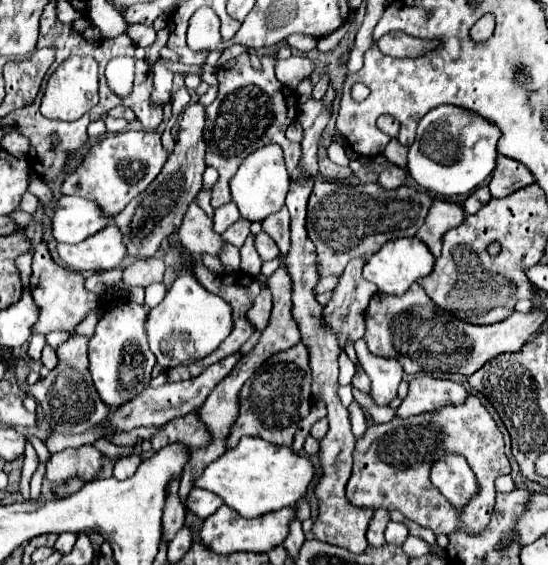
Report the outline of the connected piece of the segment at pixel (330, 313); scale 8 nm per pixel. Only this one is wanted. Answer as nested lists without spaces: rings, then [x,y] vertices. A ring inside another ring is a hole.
[[[352,259],[352,261],[348,263],[346,271],[342,273],[342,277],[340,277],[336,289],[334,289],[334,295],[330,297],[330,301],[328,301],[328,303],[324,305],[324,309],[322,309],[322,323],[336,335],[336,339],[338,339],[338,343],[340,343],[340,349],[344,349],[348,341],[356,343],[358,339],[364,337],[366,329],[364,314],[372,295],[378,291],[376,285],[372,285],[370,281],[366,281],[366,279],[362,277],[362,265],[364,265],[364,261],[360,261],[360,259]],[[338,317],[346,317],[346,321],[340,323]]]

